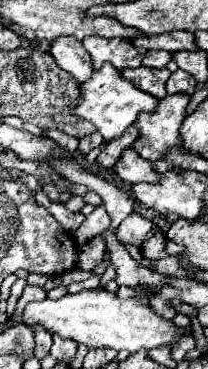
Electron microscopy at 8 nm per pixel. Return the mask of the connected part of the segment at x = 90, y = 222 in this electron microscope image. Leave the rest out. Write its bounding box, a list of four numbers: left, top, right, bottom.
[73,207,111,245]

